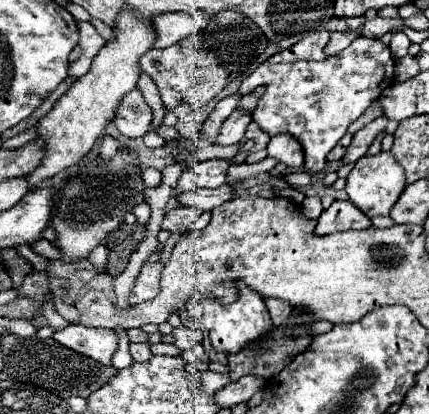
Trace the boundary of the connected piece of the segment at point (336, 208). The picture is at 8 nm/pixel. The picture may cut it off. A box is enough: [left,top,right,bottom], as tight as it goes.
[316,200,372,234]

